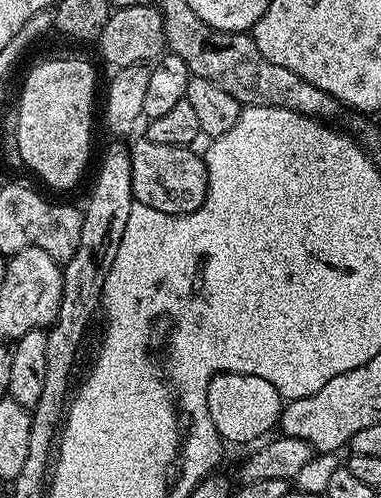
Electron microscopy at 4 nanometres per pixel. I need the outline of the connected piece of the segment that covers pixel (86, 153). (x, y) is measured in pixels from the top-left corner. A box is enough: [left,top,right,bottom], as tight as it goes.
[18,57,94,189]

